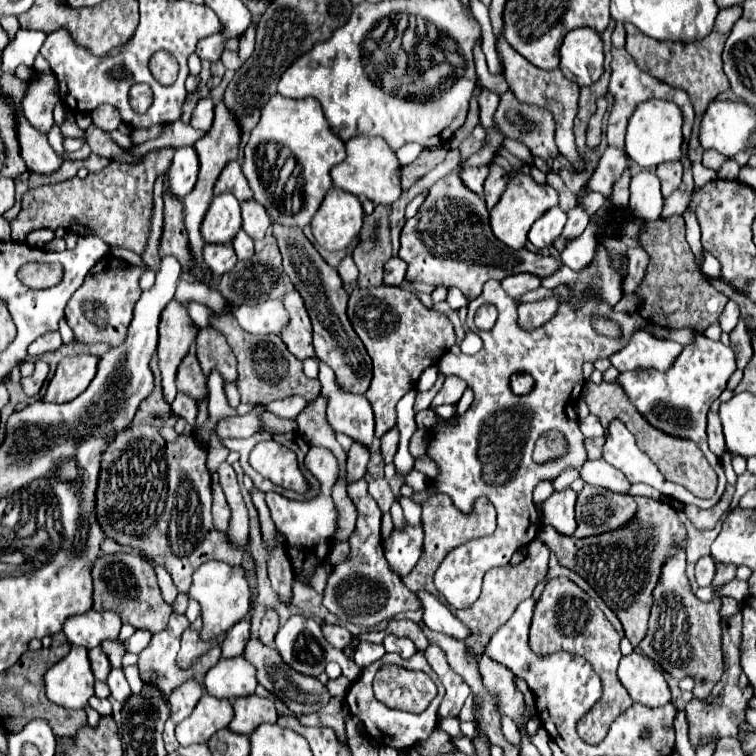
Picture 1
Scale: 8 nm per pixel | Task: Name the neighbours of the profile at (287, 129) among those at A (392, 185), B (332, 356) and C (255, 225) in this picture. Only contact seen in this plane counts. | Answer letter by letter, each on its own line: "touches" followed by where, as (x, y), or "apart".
A: touches (338, 163)
B: touches (287, 225)
C: touches (262, 205)

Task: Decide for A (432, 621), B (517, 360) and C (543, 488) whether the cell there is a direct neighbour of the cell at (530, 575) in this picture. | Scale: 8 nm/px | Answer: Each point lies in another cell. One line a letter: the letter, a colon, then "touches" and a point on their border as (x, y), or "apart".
A: touches (460, 621)
B: touches (481, 587)
C: apart

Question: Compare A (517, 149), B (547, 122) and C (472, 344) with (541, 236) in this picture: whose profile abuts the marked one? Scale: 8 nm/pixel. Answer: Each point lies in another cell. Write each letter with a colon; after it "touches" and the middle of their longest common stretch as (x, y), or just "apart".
A: apart
B: apart
C: apart

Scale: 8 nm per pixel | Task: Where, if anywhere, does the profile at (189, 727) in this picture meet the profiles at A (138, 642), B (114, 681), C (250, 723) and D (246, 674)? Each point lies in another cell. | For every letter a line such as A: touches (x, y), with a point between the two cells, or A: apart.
A: apart
B: apart
C: touches (233, 713)
D: touches (218, 697)

